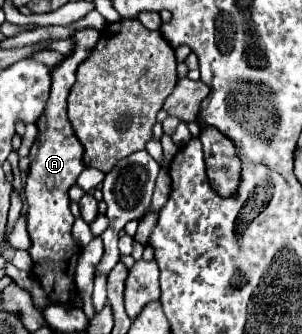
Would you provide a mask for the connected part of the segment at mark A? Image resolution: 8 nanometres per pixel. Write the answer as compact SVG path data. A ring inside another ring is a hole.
M79 30L73 34L75 48L73 54L67 56L61 64L57 64L51 70L51 96L47 100L47 108L43 116L37 120L39 136L31 146L29 158L31 168L27 174L25 184L25 198L29 204L27 210L27 232L31 238L31 248L27 250L33 260L33 276L37 278L39 286L47 294L47 306L49 304L71 304L77 296L77 290L73 286L73 274L77 266L77 258L81 248L75 244L71 236L73 228L73 214L69 210L69 194L67 190L77 182L79 174L83 172L83 146L77 142L77 136L73 134L73 128L69 126L67 118L67 96L75 82L75 70L77 66L89 56L93 46L97 44L99 32L97 30Z

